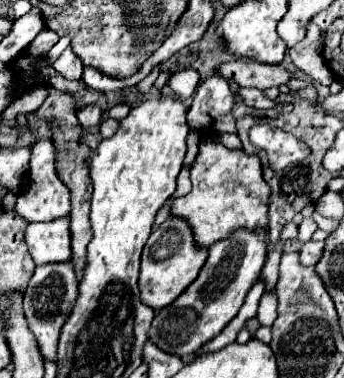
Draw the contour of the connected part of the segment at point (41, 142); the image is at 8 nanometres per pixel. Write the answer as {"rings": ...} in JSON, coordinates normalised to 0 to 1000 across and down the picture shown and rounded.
{"rings":[[[110,368],[110,378],[93,389],[93,421],[87,421],[87,463],[76,489],[64,495],[52,532],[47,532],[47,563],[76,579],[81,590],[99,585],[157,585],[174,574],[203,569],[203,505],[186,495],[186,484],[169,474],[163,437],[157,437],[157,384],[145,368]]]}

